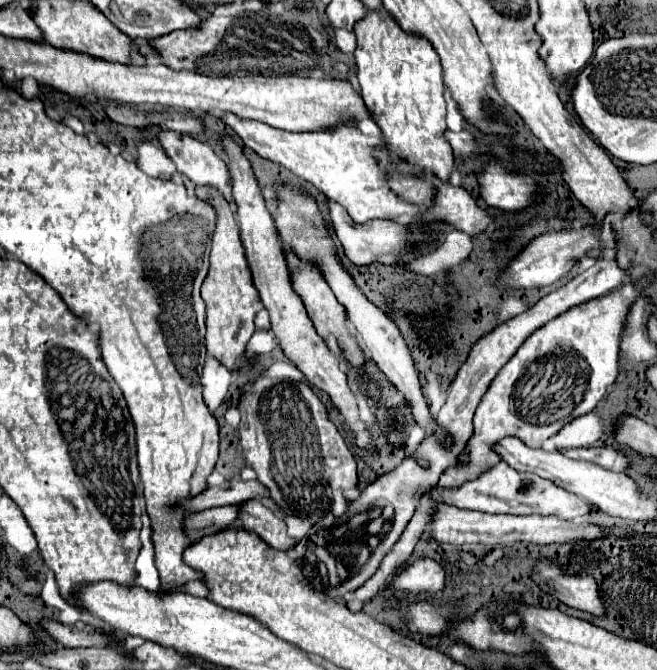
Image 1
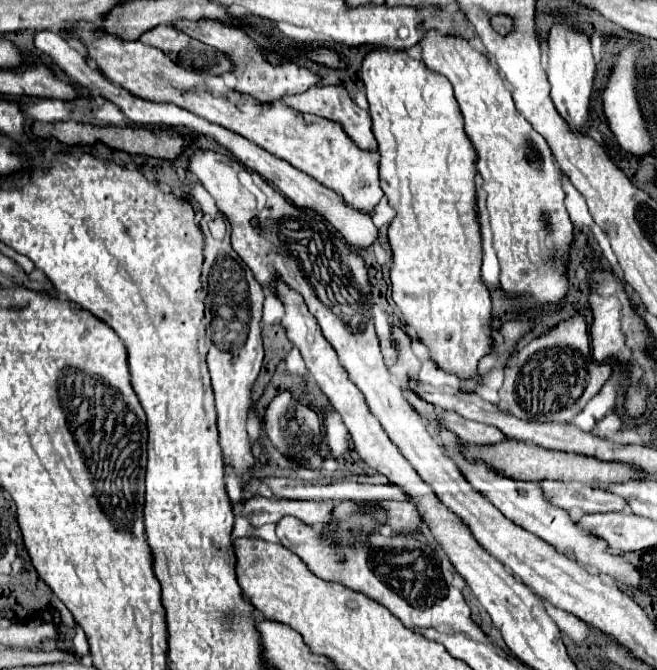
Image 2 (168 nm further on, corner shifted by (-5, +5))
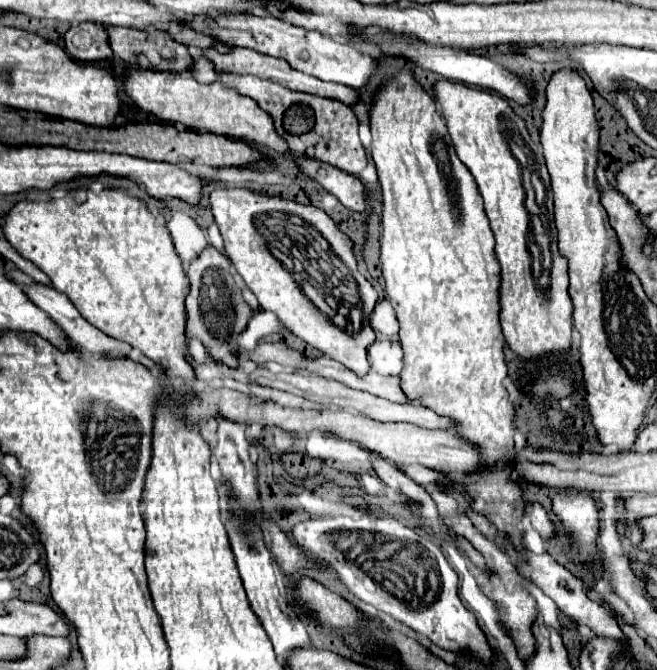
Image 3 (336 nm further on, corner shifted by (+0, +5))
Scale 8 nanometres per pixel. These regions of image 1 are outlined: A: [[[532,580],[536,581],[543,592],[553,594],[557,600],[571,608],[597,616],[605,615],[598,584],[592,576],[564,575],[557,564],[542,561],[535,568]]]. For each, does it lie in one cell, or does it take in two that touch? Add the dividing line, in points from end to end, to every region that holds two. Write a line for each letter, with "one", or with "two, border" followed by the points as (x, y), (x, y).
A: one

